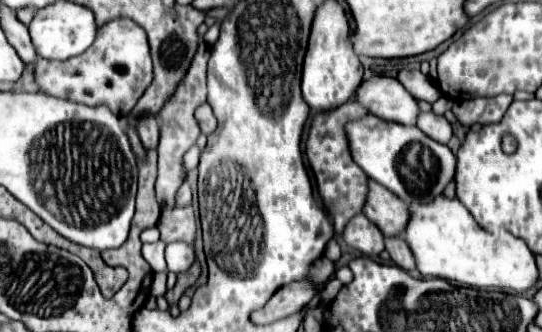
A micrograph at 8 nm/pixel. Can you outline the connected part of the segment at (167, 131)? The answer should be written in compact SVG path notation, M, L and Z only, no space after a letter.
M201 42L197 52L195 52L195 60L191 62L191 68L187 68L187 76L183 76L183 80L179 82L179 88L175 88L175 92L171 94L171 102L163 104L163 108L159 110L159 116L157 116L161 134L159 134L159 146L157 146L157 150L159 150L159 176L157 176L155 190L157 190L157 200L163 208L175 206L175 192L183 184L181 158L197 142L197 138L201 134L193 112L199 104L203 104L207 100L207 62L209 62L209 56L211 56L211 46Z

